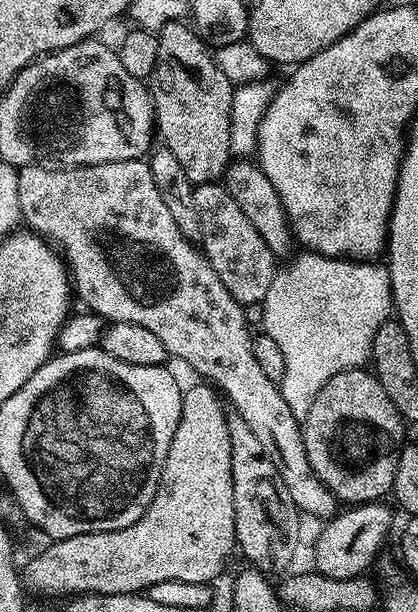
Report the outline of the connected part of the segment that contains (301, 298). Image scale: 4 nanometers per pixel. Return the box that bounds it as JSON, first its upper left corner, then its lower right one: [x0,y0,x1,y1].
[261,250,394,420]

